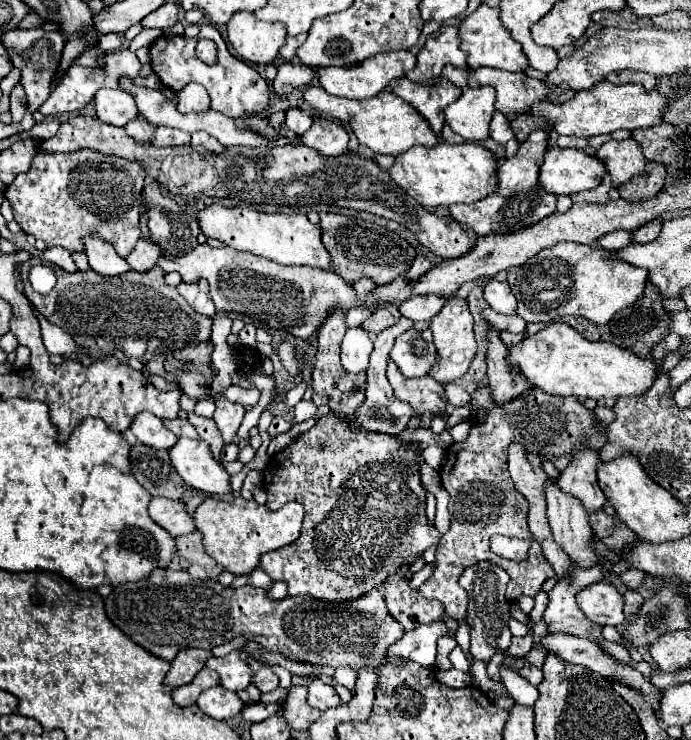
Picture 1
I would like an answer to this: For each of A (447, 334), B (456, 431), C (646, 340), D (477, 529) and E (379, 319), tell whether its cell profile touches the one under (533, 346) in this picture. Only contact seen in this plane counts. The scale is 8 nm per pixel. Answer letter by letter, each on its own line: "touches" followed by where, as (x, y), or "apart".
A: apart
B: apart
C: touches (611, 343)
D: touches (553, 394)
E: apart

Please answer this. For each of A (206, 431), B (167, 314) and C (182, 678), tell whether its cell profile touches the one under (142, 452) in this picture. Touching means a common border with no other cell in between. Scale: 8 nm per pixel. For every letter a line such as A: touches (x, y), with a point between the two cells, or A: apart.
A: apart
B: apart
C: apart

